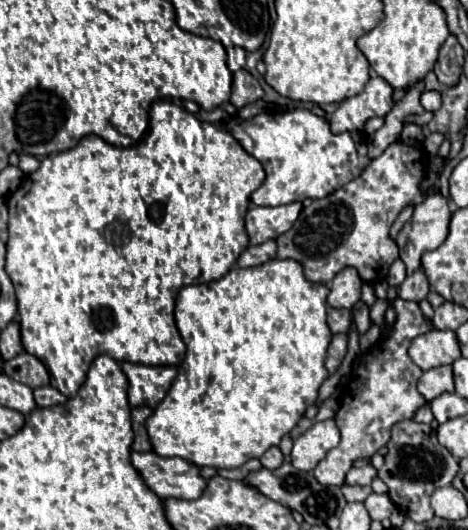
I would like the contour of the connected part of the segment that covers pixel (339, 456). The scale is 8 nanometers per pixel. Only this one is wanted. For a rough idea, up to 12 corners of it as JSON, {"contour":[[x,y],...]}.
{"contour":[[396,298],[394,328],[362,356],[336,412],[342,442],[312,472],[342,486],[356,460],[426,404],[408,356],[428,332]]}

